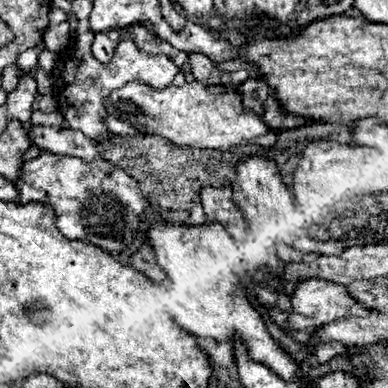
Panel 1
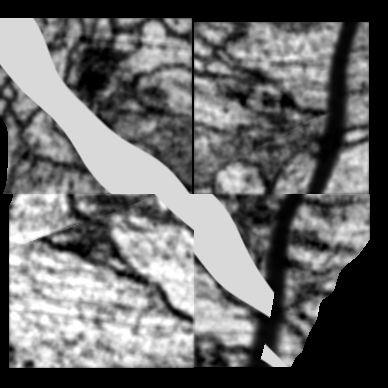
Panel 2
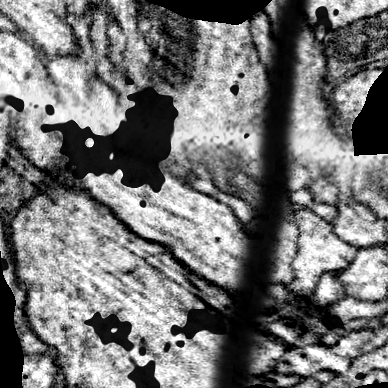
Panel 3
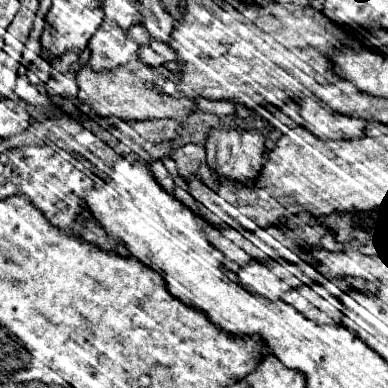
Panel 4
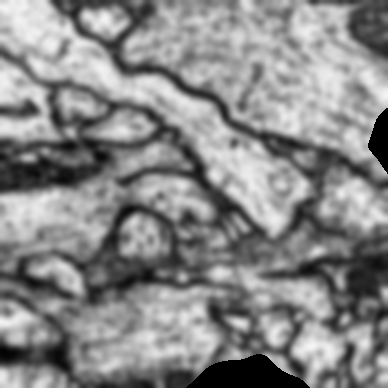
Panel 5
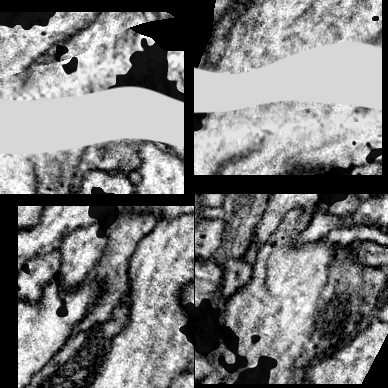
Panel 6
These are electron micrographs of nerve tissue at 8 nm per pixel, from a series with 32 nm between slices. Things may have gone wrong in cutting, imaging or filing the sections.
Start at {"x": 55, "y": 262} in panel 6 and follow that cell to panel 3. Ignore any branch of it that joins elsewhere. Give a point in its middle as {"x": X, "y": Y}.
{"x": 71, "y": 74}

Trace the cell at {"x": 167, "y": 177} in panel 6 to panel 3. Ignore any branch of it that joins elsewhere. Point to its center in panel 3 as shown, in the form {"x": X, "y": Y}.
{"x": 369, "y": 278}

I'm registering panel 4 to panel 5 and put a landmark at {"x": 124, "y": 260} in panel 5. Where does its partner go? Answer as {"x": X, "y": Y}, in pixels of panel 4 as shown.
{"x": 256, "y": 125}

